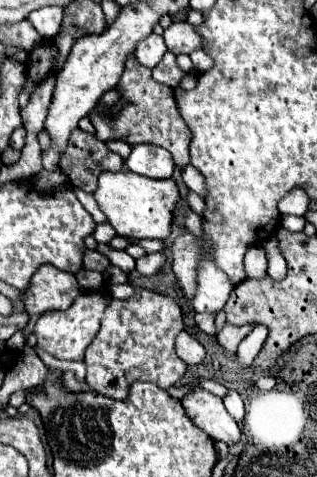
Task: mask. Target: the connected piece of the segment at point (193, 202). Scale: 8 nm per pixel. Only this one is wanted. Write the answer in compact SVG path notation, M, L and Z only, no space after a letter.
M187 190L187 198L185 198L185 202L189 204L189 208L191 208L193 212L197 212L197 214L201 216L201 212L203 212L205 204L203 204L203 198L201 198L199 194L195 194L193 190Z

